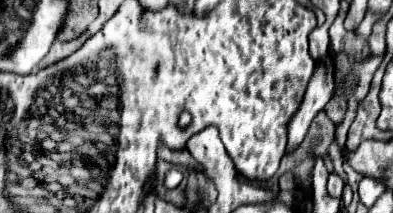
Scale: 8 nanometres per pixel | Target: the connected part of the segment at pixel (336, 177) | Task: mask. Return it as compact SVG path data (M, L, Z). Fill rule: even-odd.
M330 174L328 176L328 194L330 196L342 196L342 188L344 188L344 180L340 174Z

